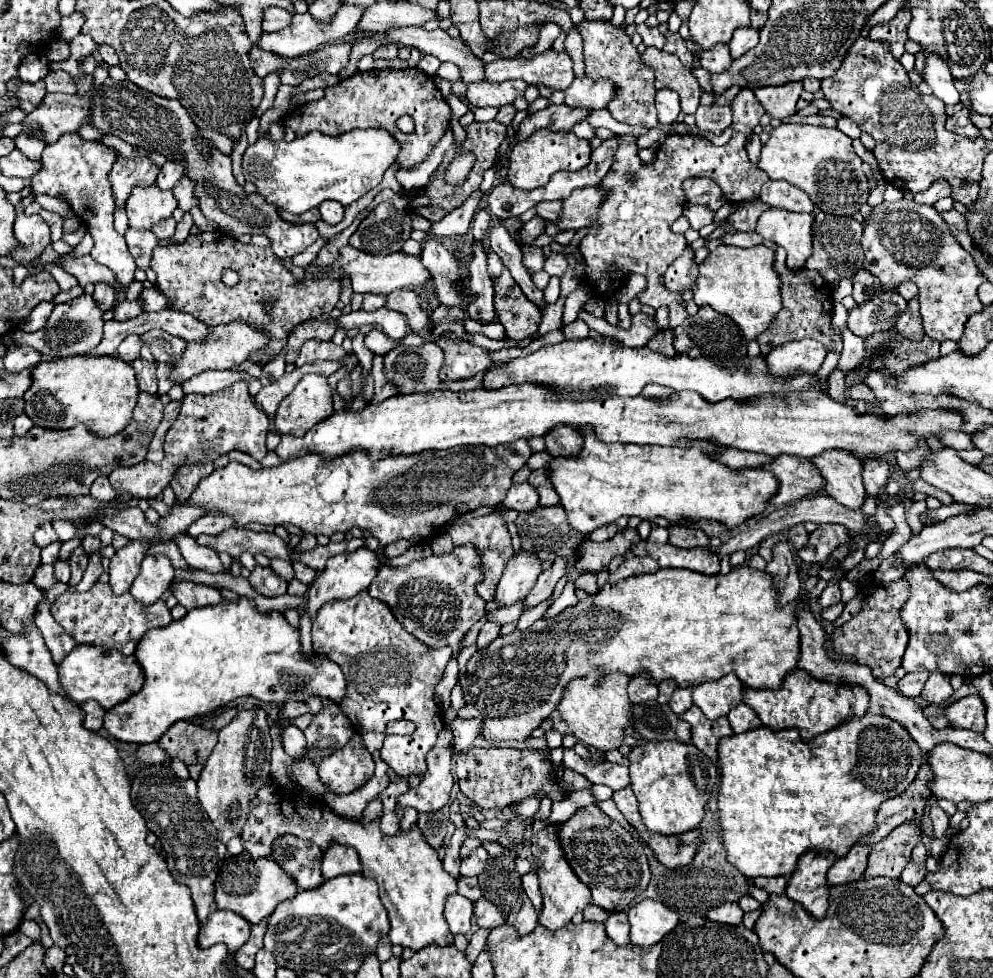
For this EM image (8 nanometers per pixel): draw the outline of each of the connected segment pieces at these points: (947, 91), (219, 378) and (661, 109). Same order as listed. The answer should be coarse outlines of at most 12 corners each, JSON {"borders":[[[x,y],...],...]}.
{"borders":[[[927,55],[925,81],[945,105],[959,103],[947,63]],[[205,371],[183,383],[185,393],[213,393],[243,379],[235,371]],[[657,91],[659,121],[677,121],[681,113],[679,93]]]}

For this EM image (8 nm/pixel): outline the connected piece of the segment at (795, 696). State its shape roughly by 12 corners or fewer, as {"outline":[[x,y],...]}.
{"outline":[[793,671],[777,691],[743,689],[763,725],[803,741],[863,717],[863,687]]}

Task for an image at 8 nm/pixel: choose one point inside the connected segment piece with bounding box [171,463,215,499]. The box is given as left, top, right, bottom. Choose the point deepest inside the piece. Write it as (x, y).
(186, 477)

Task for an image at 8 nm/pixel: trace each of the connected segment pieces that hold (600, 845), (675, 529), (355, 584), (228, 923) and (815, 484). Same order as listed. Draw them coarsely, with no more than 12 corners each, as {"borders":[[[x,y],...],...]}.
{"borders":[[[597,805],[553,825],[593,905],[627,911],[651,871]],[[671,525],[669,543],[683,549],[707,547],[699,529]],[[367,547],[335,555],[309,585],[303,613],[353,597],[375,579]],[[213,911],[199,947],[225,943],[235,953],[251,923],[233,911]],[[782,454],[759,469],[779,481],[773,505],[825,487],[807,458]]]}

